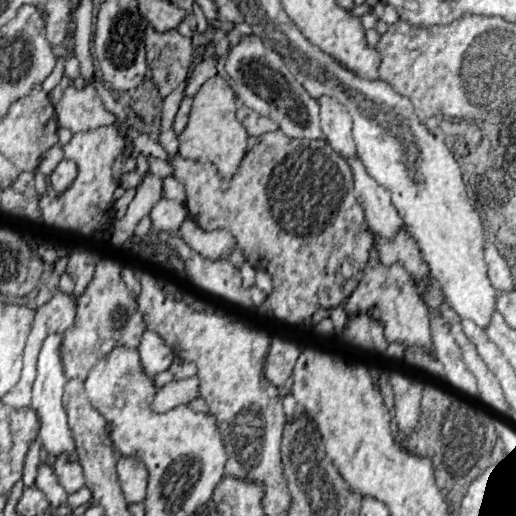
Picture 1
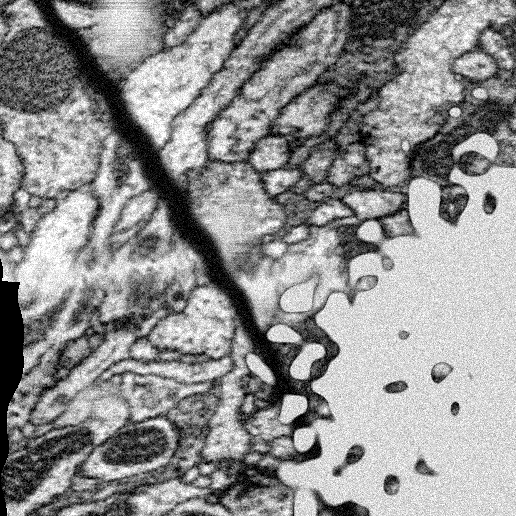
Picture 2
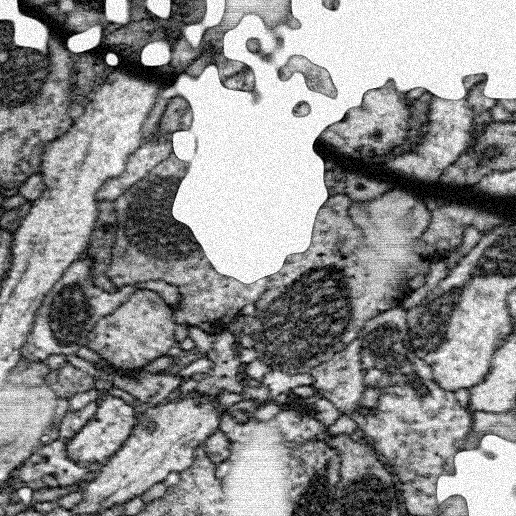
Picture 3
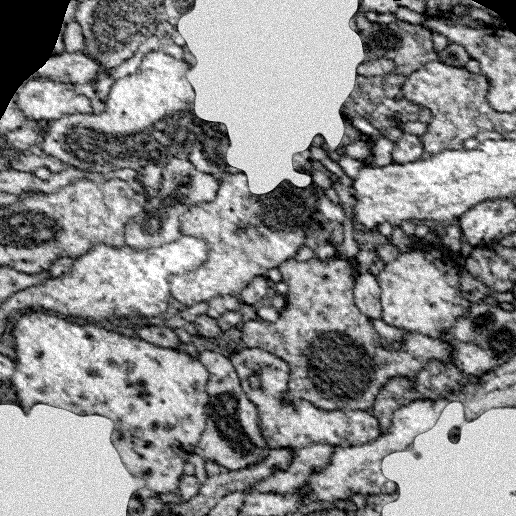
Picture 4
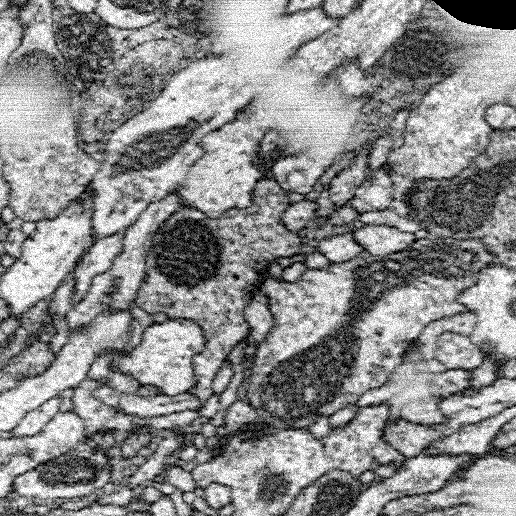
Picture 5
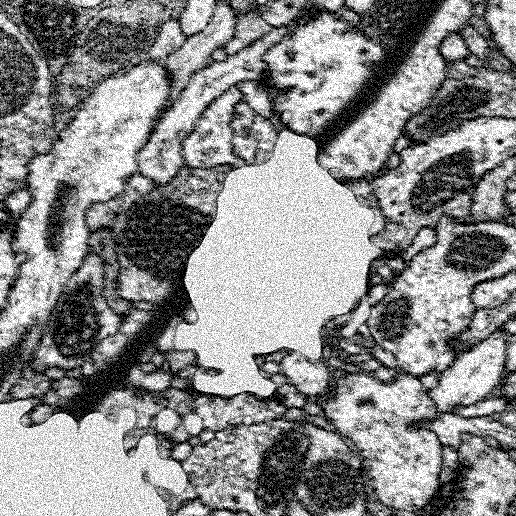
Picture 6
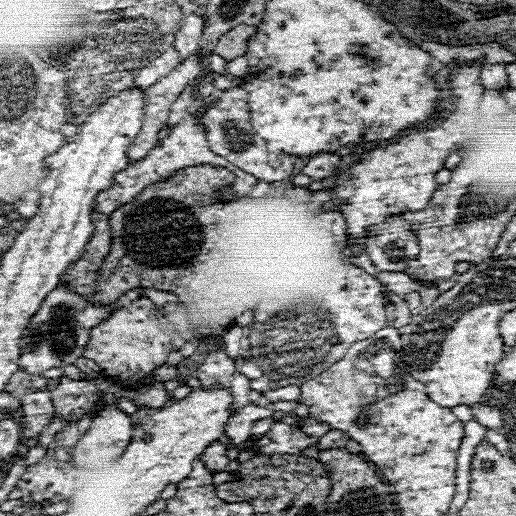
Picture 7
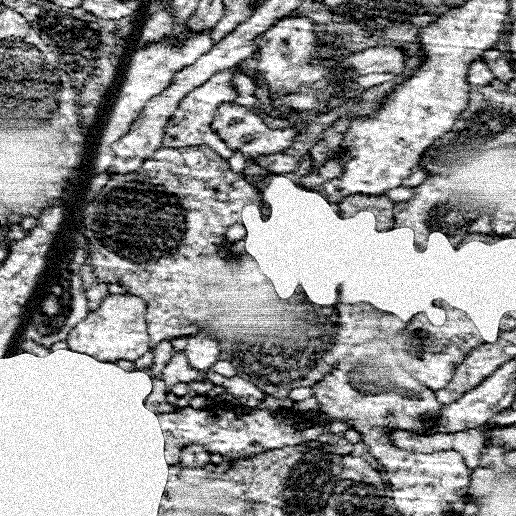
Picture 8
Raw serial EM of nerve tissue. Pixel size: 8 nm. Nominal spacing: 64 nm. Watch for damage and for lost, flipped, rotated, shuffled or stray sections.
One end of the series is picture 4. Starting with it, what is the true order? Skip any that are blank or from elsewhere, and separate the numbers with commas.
4, 7, 3, 6, 8, 1, 2, 5

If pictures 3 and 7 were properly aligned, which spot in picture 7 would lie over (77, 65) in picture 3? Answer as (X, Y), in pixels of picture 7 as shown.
(68, 87)

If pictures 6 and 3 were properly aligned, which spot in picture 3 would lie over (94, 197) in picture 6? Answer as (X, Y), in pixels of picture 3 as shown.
(103, 179)

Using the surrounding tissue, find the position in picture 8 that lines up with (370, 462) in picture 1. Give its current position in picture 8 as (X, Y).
(428, 90)

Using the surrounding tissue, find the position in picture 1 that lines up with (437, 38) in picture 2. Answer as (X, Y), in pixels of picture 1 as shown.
(416, 478)

